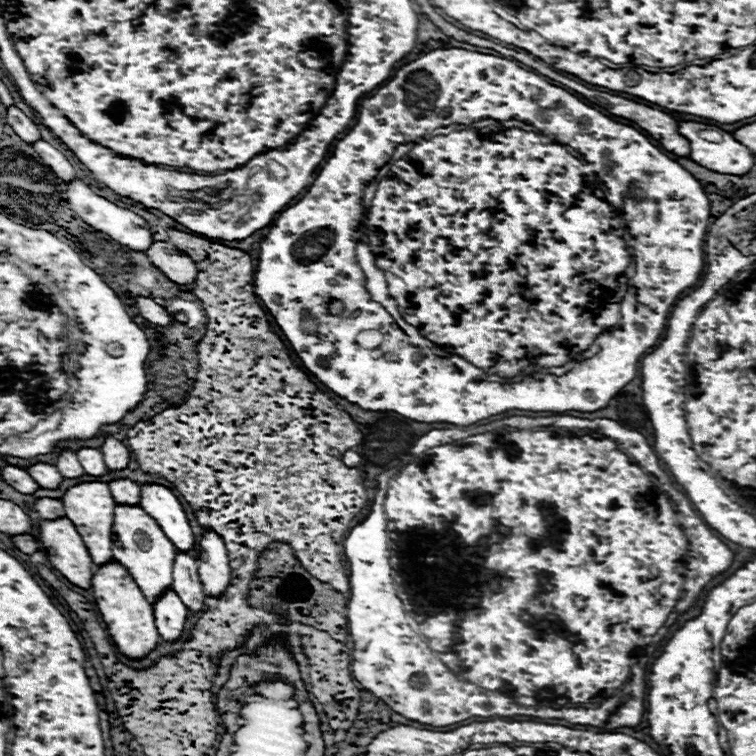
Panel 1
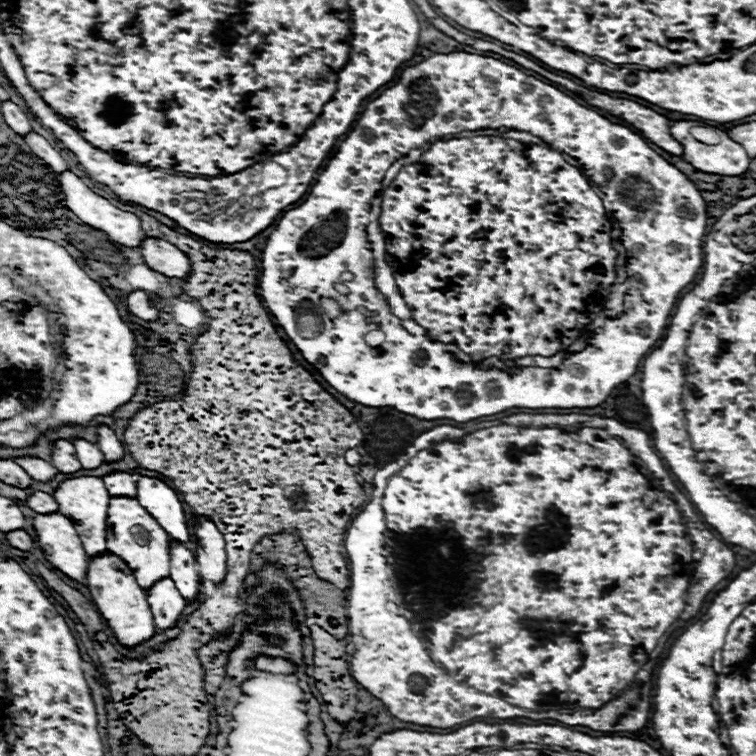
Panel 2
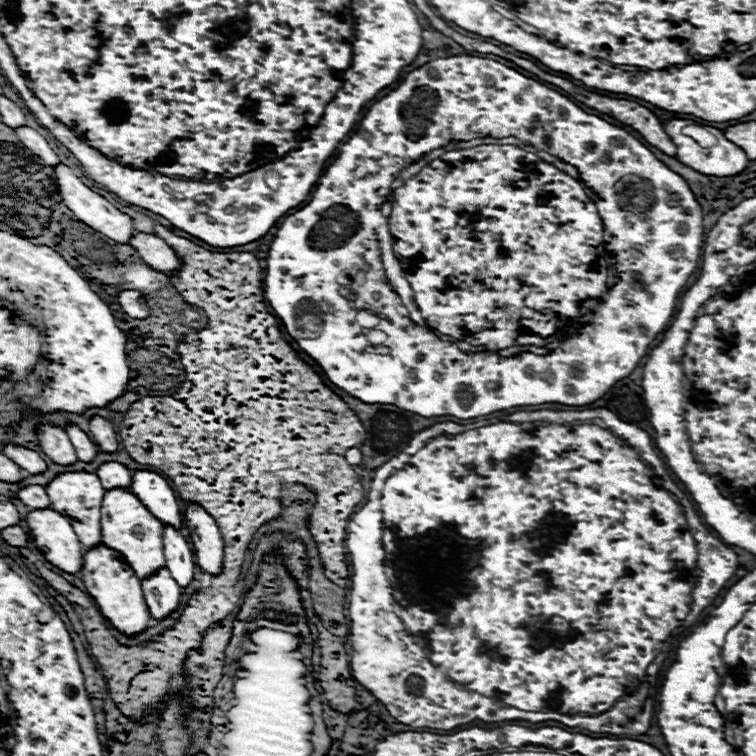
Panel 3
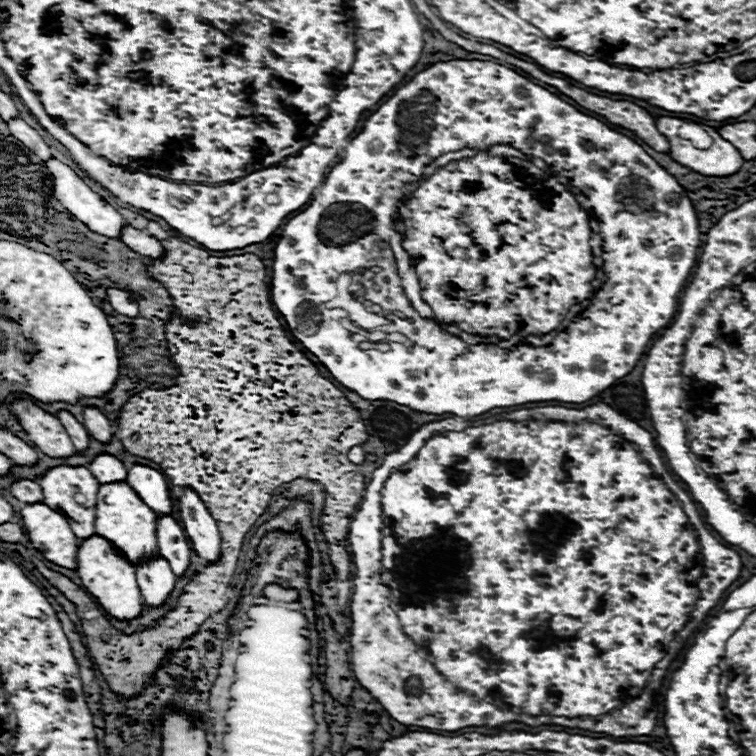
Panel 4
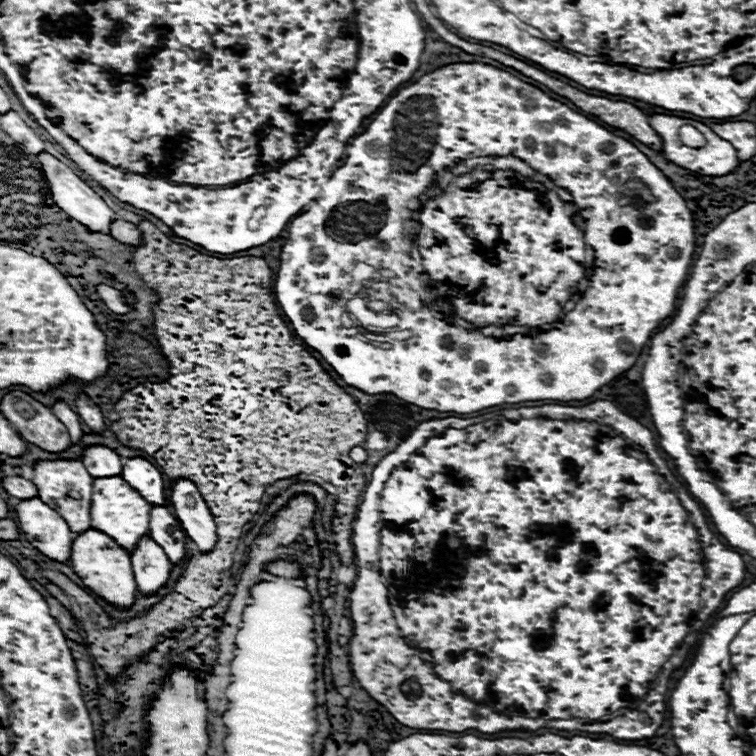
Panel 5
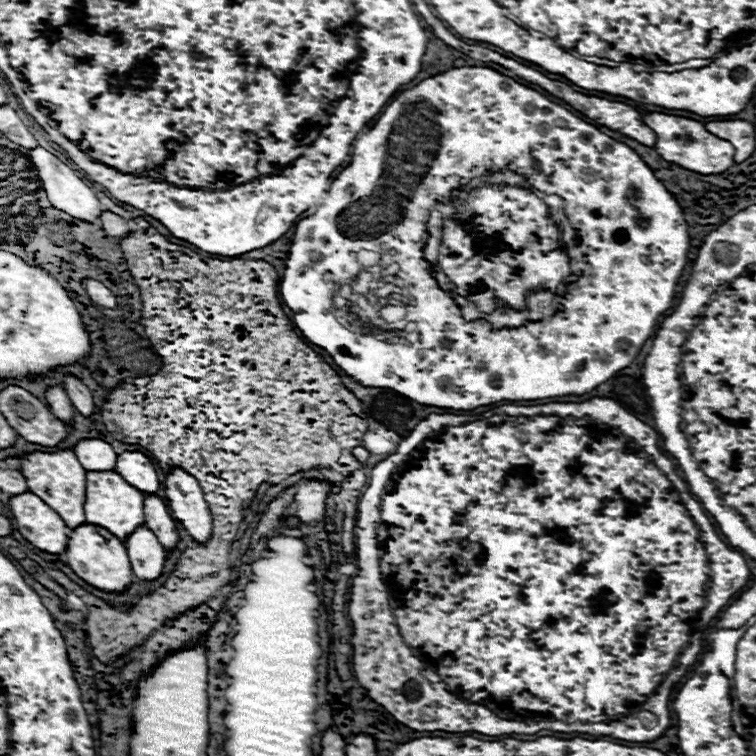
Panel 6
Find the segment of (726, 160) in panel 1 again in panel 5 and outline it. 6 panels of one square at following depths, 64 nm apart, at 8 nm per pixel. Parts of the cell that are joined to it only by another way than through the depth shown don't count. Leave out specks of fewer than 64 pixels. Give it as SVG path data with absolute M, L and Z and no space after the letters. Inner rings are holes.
M652 114L650 116L650 126L660 134L662 138L662 150L660 154L664 154L666 160L674 162L676 166L686 166L686 170L694 170L696 174L702 174L702 176L724 176L724 174L730 174L730 170L736 170L738 168L738 156L736 156L736 148L718 138L706 124L702 122L696 122L696 120L688 120L688 118L678 118L678 116L668 116L668 114ZM684 124L690 124L694 128L698 128L704 136L706 136L706 146L702 148L690 148L686 144L682 144L680 136L678 136L678 130L680 126Z

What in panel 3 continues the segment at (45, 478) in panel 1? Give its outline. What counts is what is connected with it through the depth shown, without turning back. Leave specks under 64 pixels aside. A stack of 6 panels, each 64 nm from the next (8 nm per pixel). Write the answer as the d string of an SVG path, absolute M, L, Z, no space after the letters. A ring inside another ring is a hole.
M8 444L2 448L2 454L6 454L10 460L14 460L20 468L28 470L30 474L40 474L46 470L46 462L40 458L38 452L18 446L18 444Z

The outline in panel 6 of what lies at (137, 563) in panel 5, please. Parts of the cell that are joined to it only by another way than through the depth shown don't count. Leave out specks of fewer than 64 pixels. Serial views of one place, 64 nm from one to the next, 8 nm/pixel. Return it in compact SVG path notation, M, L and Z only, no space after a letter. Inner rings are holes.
M142 524L124 540L132 572L140 580L156 580L162 574L166 550L154 536L154 532Z

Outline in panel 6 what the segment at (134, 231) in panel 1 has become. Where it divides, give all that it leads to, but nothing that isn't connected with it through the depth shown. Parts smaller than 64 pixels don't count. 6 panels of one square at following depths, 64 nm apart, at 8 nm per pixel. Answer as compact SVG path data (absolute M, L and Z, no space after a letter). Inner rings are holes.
M34 148L34 150L28 150L26 152L40 182L42 182L42 188L50 200L50 204L74 218L80 218L80 220L88 220L88 222L96 222L98 220L98 214L102 214L102 204L98 202L98 198L94 196L94 192L74 174L74 170L70 166L66 166L64 162L60 162L54 154L50 154L48 150L44 148Z

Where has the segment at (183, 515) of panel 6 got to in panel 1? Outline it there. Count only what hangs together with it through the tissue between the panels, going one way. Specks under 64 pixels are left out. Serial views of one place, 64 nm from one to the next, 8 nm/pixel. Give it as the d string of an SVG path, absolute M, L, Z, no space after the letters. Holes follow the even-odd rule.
M204 530L198 542L198 574L208 596L220 596L230 584L230 566L224 540L214 530Z

